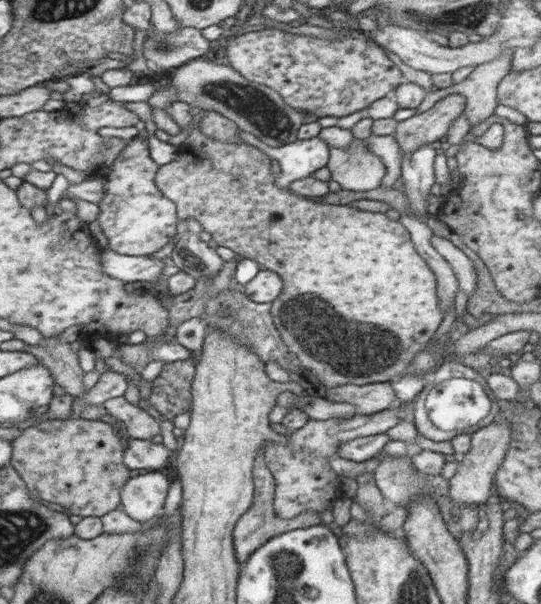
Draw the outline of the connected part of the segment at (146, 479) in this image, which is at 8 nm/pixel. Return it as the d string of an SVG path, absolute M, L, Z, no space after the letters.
M153 471L130 478L121 491L125 513L138 522L156 519L167 503L170 485L170 471Z

